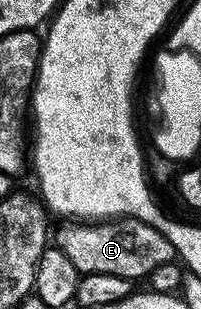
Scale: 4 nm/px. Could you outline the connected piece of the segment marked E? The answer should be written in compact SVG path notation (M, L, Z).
M117 219L112 223L65 223L61 230L56 230L55 233L55 245L56 248L61 249L63 251L63 255L67 255L67 259L71 259L71 263L75 263L75 267L79 270L82 275L90 277L91 275L115 275L119 279L127 279L128 281L134 283L144 282L147 278L151 276L153 272L156 271L159 267L167 267L168 265L174 264L178 260L177 252L175 251L175 247L171 247L171 243L169 240L163 236L159 231L155 231L155 227L151 227L147 223L143 223L142 221L134 221L132 219Z

